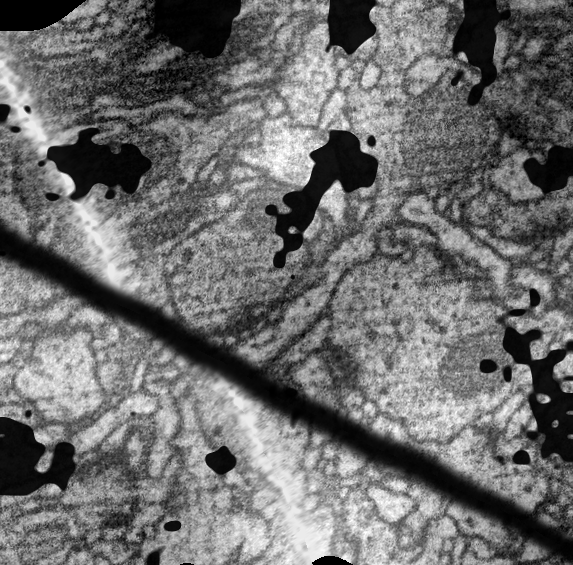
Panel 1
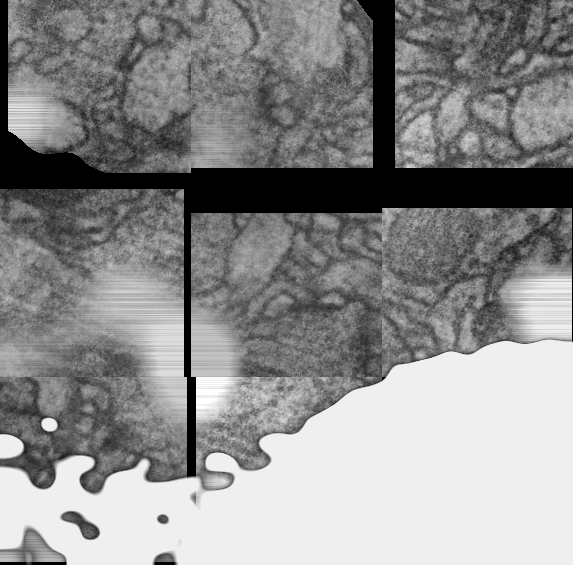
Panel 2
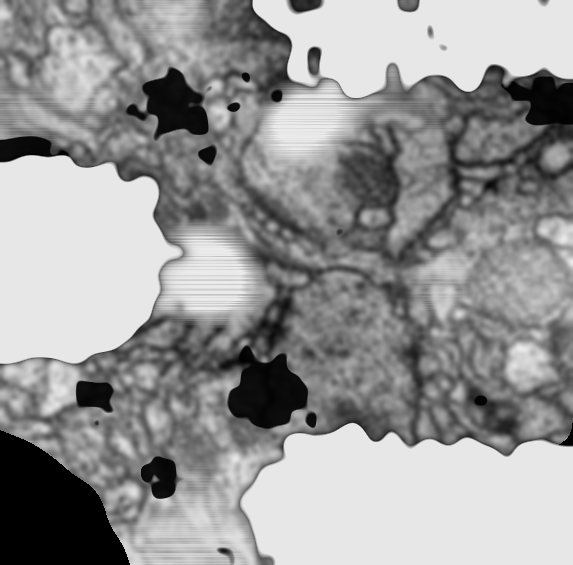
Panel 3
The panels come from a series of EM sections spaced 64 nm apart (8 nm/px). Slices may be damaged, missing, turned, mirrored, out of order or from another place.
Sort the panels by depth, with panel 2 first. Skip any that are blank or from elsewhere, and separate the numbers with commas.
2, 1, 3

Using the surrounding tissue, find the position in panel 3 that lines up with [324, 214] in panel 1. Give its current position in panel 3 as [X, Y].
[390, 220]

